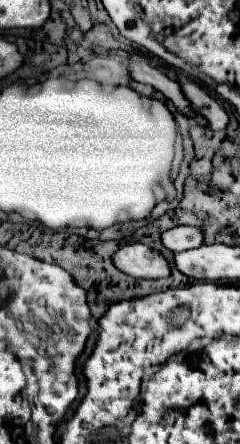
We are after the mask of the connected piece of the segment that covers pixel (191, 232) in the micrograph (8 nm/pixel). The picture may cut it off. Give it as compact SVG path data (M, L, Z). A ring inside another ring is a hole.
M174 227L162 233L162 245L174 253L196 249L204 243L204 233L198 227Z

